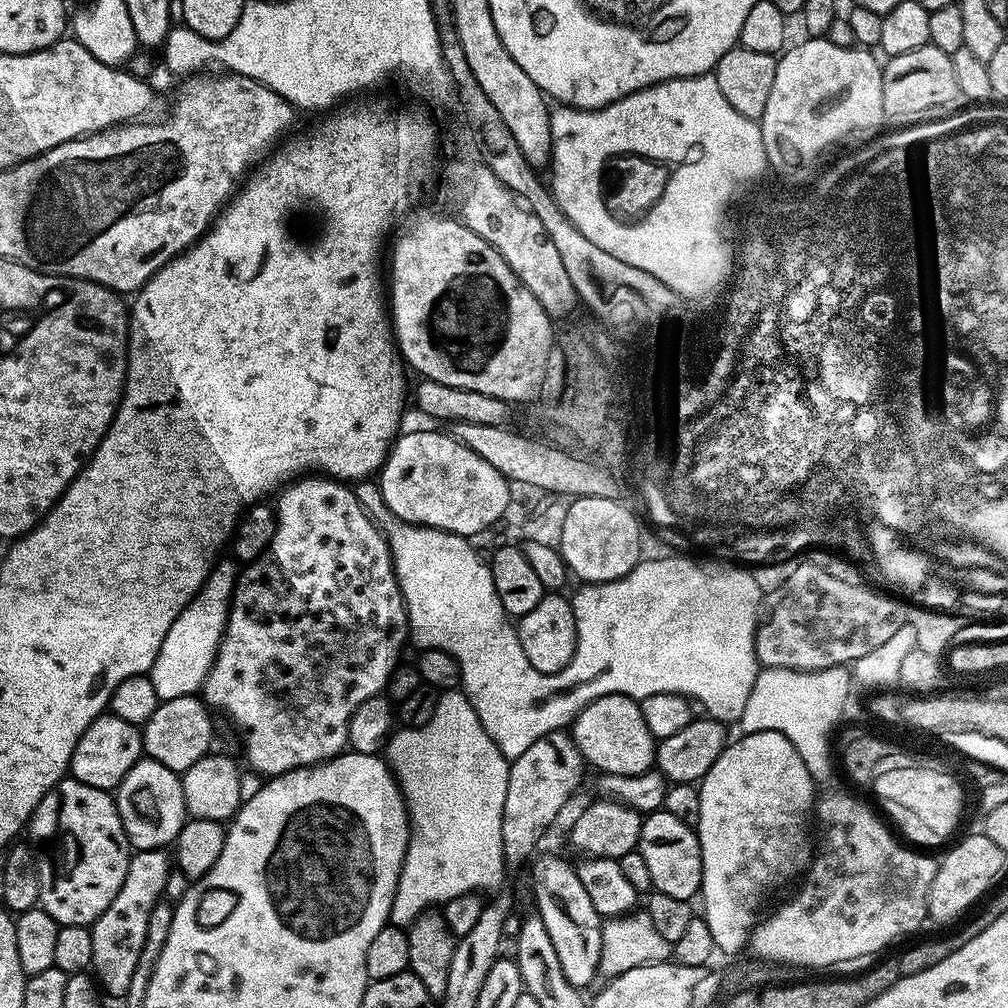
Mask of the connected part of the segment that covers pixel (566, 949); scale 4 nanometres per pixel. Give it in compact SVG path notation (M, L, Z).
M539 856L531 861L535 911L546 926L546 934L550 934L550 942L554 942L558 962L562 962L562 974L566 974L566 982L578 989L587 989L587 984L592 979L597 979L599 973L599 959L602 958L602 917L598 910L594 910L594 902L590 902L582 882L578 882L578 874L571 863L568 865L560 856Z

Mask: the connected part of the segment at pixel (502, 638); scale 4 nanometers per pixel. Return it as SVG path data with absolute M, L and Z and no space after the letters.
M360 482L355 485L354 491L360 505L368 511L380 526L388 545L392 551L392 565L396 571L396 581L400 587L400 593L404 599L404 605L408 611L408 631L411 643L416 643L420 650L436 649L445 651L452 655L458 664L460 671L459 687L468 696L470 706L474 706L474 714L478 714L478 722L482 722L482 730L494 738L494 746L502 750L502 754L510 762L518 758L518 754L523 754L528 747L534 746L538 738L546 738L546 734L559 732L567 729L575 720L577 714L590 702L594 702L603 696L631 696L633 700L639 702L645 700L650 694L662 694L663 692L677 692L680 696L687 696L689 701L701 704L705 708L707 715L713 720L721 722L739 721L742 710L746 710L746 698L750 698L750 690L754 690L754 682L758 665L756 663L756 618L760 614L760 602L762 599L762 587L748 572L740 566L728 566L725 572L716 572L711 576L704 568L699 568L692 560L683 560L680 554L666 554L661 560L641 559L640 563L617 580L602 582L601 584L590 584L587 582L579 585L576 596L574 595L574 607L576 609L576 649L570 658L570 662L557 672L539 672L530 666L530 658L522 650L518 642L518 634L513 621L505 612L502 602L498 598L498 590L494 590L494 578L492 569L478 558L475 547L465 537L455 536L453 532L443 532L437 528L427 528L421 524L407 524L400 520L386 506L386 502L380 493L380 485L376 482Z

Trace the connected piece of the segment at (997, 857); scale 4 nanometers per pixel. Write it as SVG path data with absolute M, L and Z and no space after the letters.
M983 834L968 836L960 840L944 857L939 857L934 882L928 891L927 919L937 920L940 924L948 924L956 920L992 883L1006 860L1006 854L990 838Z

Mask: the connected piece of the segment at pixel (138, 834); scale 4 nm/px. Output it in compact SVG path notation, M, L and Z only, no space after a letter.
M142 758L130 766L126 778L122 778L114 790L114 799L129 845L141 852L151 848L167 849L175 841L188 816L180 776L157 760Z

